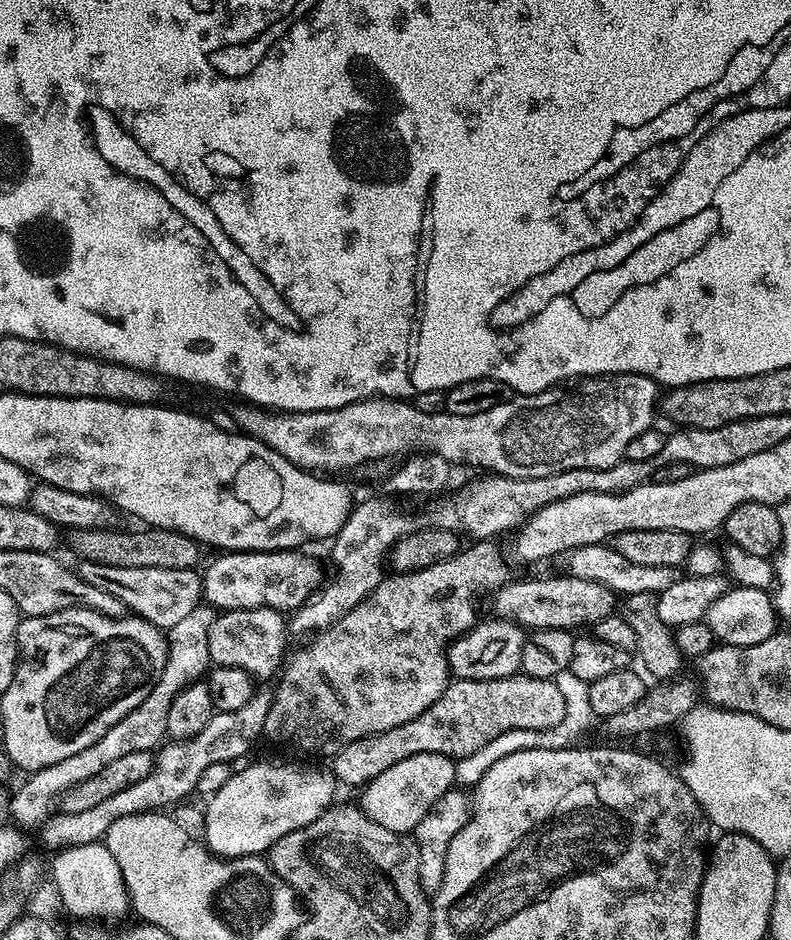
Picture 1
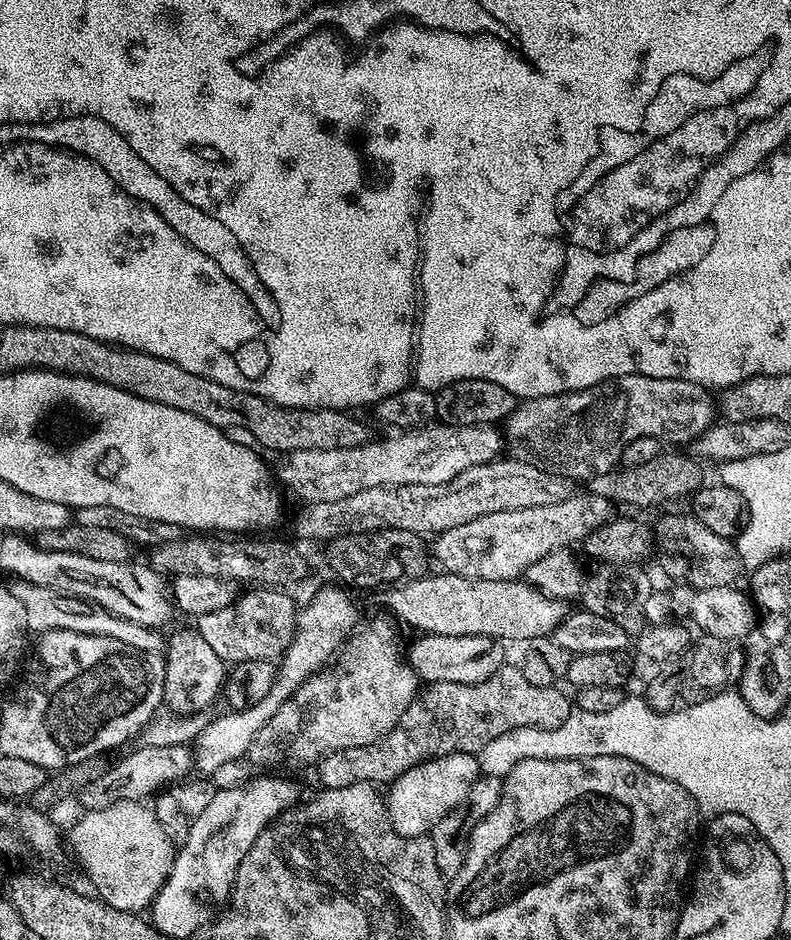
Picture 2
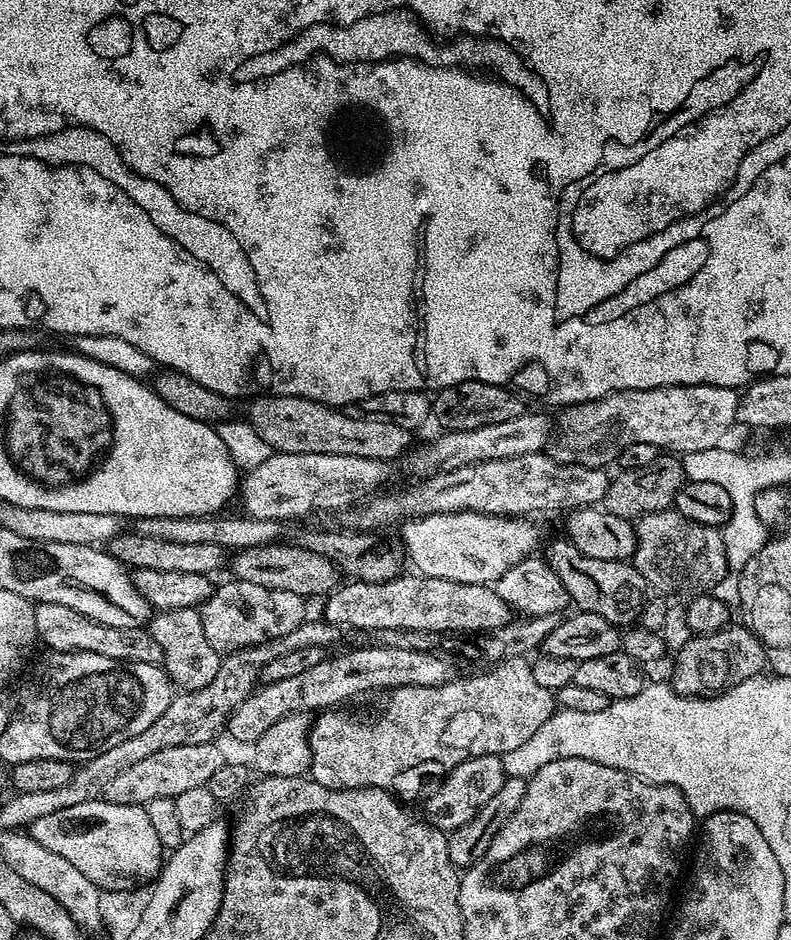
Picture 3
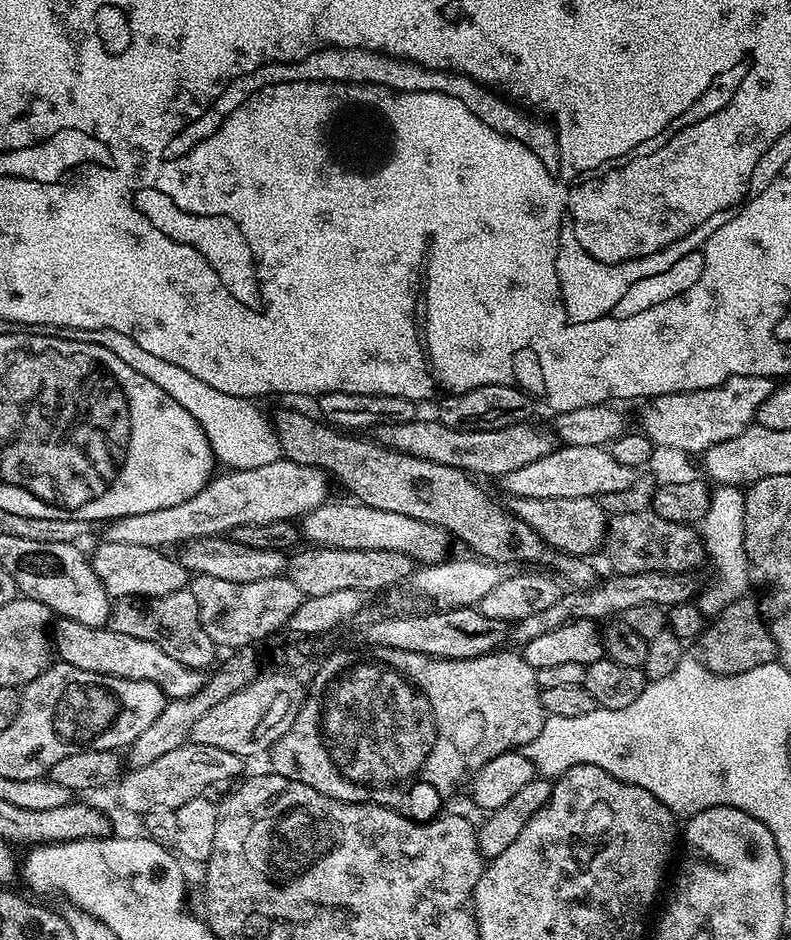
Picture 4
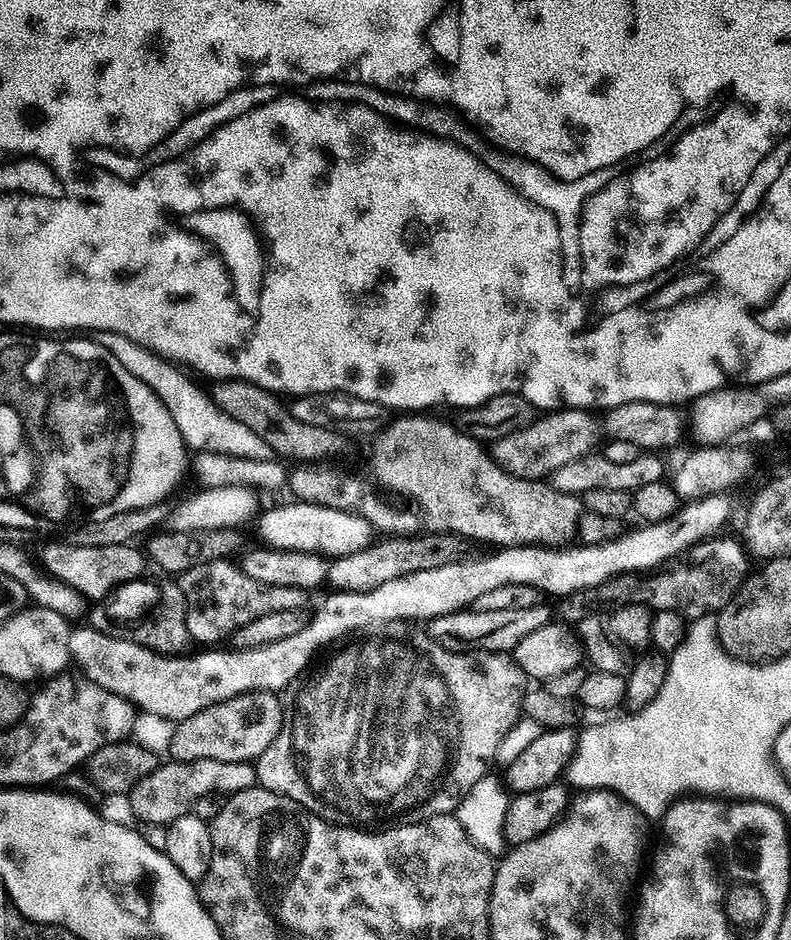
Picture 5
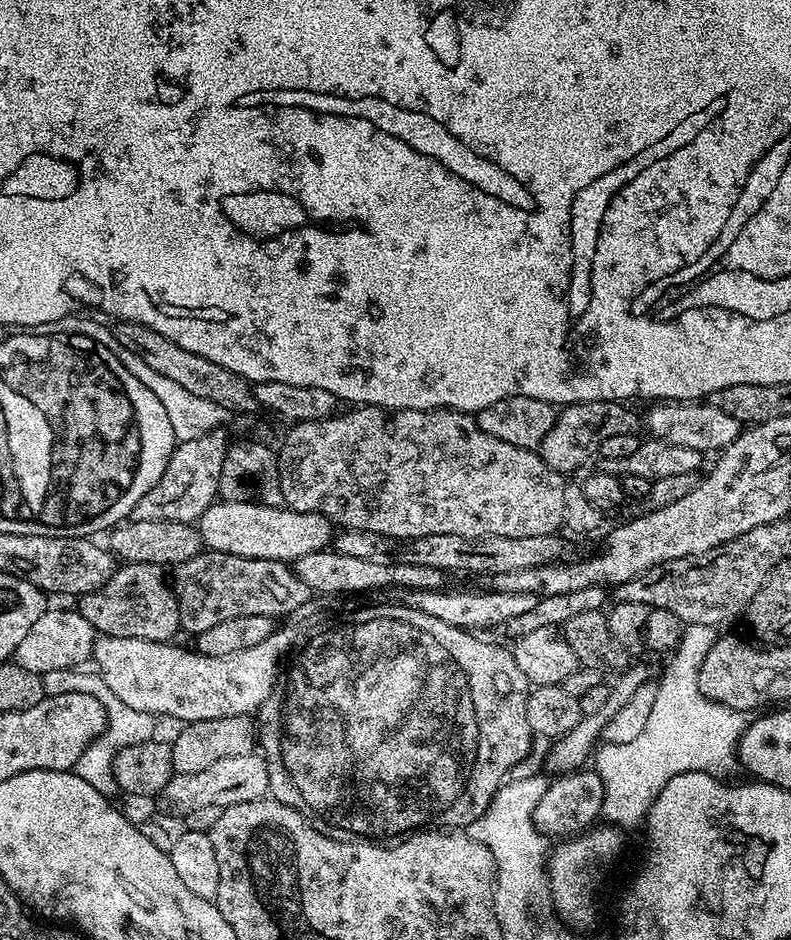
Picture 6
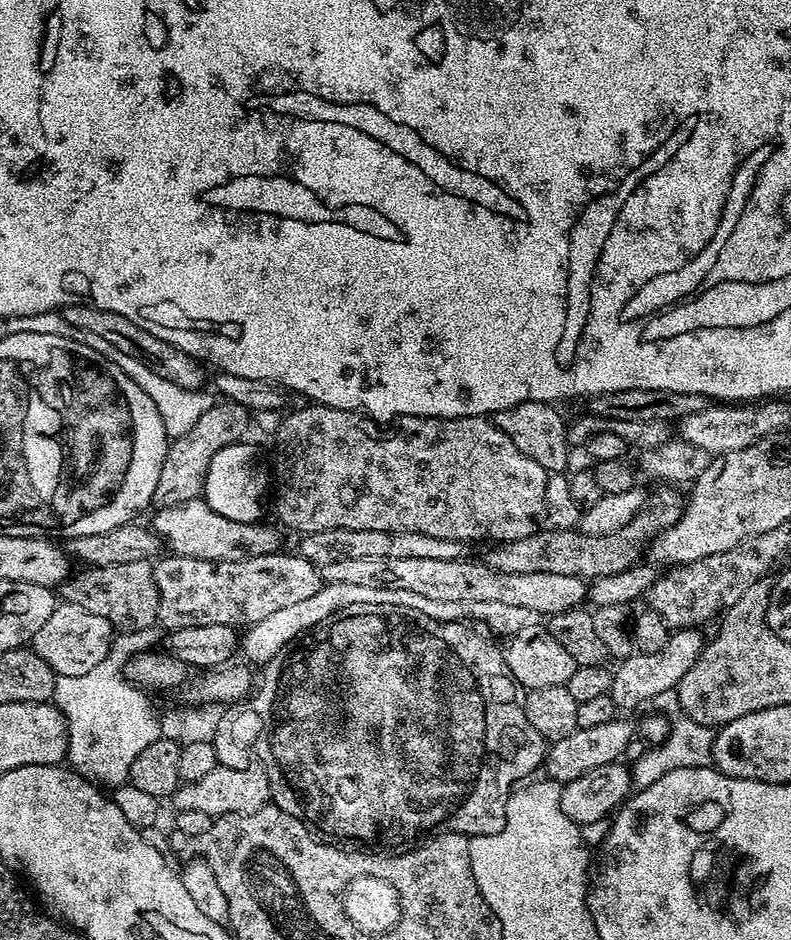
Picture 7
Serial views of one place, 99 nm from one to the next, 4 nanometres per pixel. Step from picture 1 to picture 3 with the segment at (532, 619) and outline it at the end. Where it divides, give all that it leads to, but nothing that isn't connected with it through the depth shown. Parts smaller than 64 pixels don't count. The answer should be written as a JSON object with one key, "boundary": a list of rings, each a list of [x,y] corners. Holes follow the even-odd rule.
{"boundary":[[[401,574],[381,584],[352,580],[341,583],[327,593],[323,601],[323,619],[331,624],[339,625],[344,630],[349,628],[400,628],[410,630],[430,630],[440,632],[459,632],[465,634],[485,634],[506,626],[513,619],[514,612],[506,601],[496,593],[495,587],[486,584],[467,584],[466,582],[450,582],[442,578],[430,578],[419,574]]]}

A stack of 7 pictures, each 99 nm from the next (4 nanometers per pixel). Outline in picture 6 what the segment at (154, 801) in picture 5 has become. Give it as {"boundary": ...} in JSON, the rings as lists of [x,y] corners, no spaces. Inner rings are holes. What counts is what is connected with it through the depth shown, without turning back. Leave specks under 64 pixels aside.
{"boundary":[[[247,752],[241,756],[218,758],[218,762],[206,766],[206,770],[198,770],[198,774],[173,774],[170,782],[166,782],[166,786],[158,794],[158,808],[161,813],[169,812],[172,816],[188,816],[203,808],[223,810],[238,802],[262,800],[269,792],[266,761],[260,754]]]}

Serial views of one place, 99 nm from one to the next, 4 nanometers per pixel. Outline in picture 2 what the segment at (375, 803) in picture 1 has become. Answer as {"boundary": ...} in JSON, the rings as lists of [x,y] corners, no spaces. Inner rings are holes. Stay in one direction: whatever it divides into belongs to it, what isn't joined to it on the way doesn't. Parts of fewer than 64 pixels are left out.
{"boundary":[[[470,752],[433,756],[415,764],[387,785],[386,807],[393,830],[403,836],[428,836],[439,820],[463,805],[481,774],[479,759]]]}

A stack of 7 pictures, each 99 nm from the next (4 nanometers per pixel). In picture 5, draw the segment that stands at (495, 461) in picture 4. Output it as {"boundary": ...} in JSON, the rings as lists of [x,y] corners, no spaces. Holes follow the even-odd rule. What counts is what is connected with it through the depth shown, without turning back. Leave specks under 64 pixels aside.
{"boundary":[[[562,407],[545,411],[522,430],[514,430],[514,434],[506,434],[501,440],[495,441],[490,448],[492,459],[510,474],[524,480],[551,477],[553,472],[566,466],[566,462],[574,462],[595,449],[592,447],[596,444],[598,420],[592,416],[595,415],[591,411],[582,408]]]}

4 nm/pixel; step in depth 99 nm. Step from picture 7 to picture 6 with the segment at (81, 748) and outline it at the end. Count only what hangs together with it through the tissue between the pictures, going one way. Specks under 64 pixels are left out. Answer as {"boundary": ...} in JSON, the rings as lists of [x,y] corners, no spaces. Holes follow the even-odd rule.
{"boundary":[[[63,668],[62,670],[50,670],[41,673],[43,690],[49,695],[64,692],[86,693],[100,700],[100,704],[103,705],[107,714],[107,722],[100,735],[92,740],[86,750],[82,752],[82,756],[78,758],[73,771],[76,776],[89,783],[94,790],[98,790],[103,796],[112,798],[119,793],[117,780],[113,776],[113,758],[126,746],[137,745],[138,742],[153,739],[156,731],[156,720],[148,712],[134,710],[133,707],[127,706],[122,702],[106,685],[105,680],[99,673],[92,670],[84,672],[84,670],[82,668]]]}

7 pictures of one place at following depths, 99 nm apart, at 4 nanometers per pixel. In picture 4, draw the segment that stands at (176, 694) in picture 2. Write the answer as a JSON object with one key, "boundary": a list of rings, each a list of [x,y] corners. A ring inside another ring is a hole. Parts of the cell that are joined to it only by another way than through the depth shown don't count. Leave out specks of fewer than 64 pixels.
{"boundary":[[[190,590],[164,596],[164,604],[160,604],[160,628],[156,628],[156,616],[148,612],[148,616],[132,616],[132,620],[120,620],[120,632],[154,642],[166,654],[170,654],[174,662],[182,662],[182,666],[187,668],[211,669],[212,659],[218,653],[218,646],[210,634],[206,634],[206,626],[202,626],[198,602]]]}

